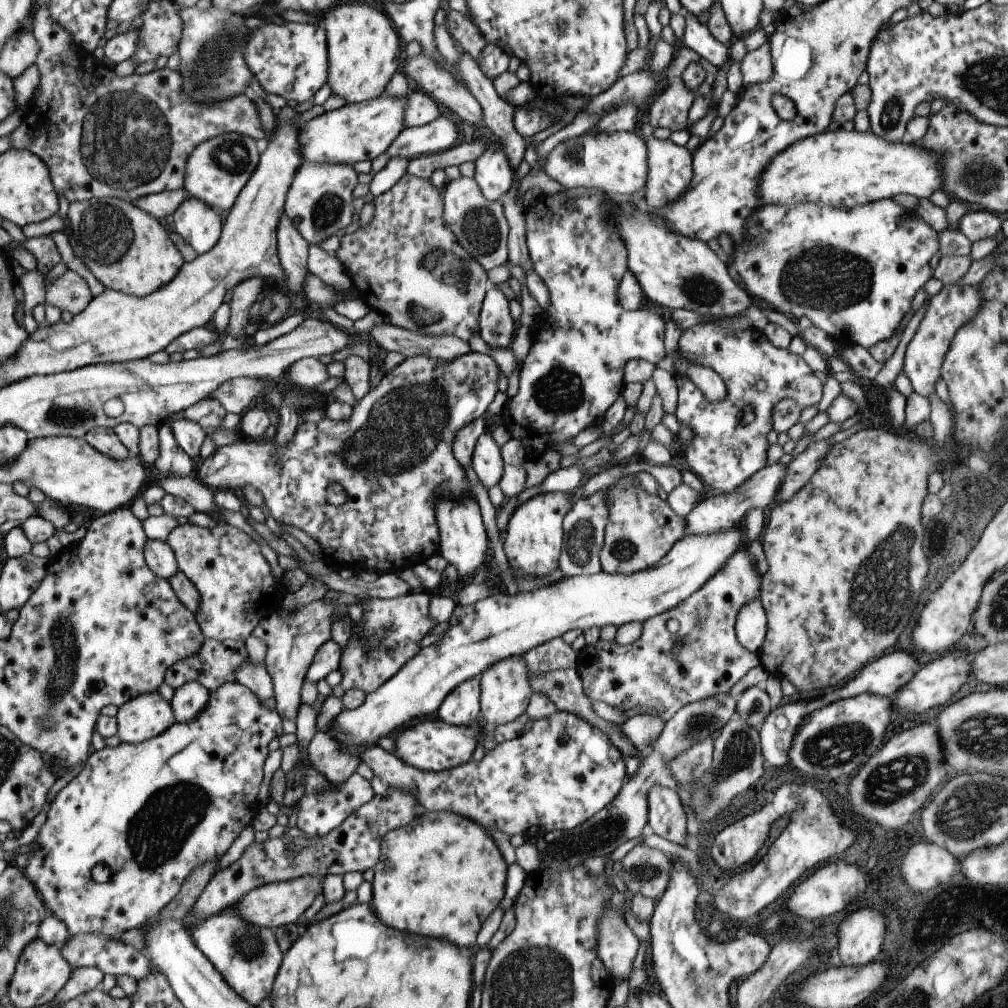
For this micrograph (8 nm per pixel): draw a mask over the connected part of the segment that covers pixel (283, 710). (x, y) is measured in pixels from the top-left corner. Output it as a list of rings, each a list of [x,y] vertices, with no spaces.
[[[322,600],[311,601],[300,609],[292,610],[289,615],[281,615],[278,612],[270,614],[259,620],[250,632],[250,636],[260,638],[266,644],[263,663],[272,682],[274,709],[281,719],[293,722],[296,719],[298,706],[302,703],[300,688],[314,652],[330,639],[331,623],[341,617],[347,617],[348,613],[349,608],[339,607],[334,603],[326,605]]]

